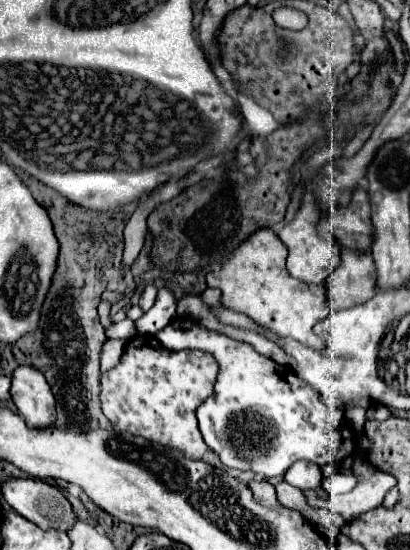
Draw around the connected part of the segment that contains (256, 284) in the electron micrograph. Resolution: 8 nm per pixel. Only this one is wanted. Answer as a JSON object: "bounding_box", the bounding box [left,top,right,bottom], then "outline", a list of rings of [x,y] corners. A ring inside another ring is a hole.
{"bounding_box":[206,230,332,350],"outline":[[[258,230],[252,234],[234,256],[222,266],[220,280],[214,280],[214,274],[206,276],[210,288],[222,290],[222,304],[230,310],[238,310],[260,326],[276,330],[280,336],[290,336],[304,346],[322,350],[322,340],[312,332],[314,324],[326,320],[332,312],[326,304],[326,290],[318,284],[306,284],[296,280],[286,270],[286,246],[270,230]]]}

